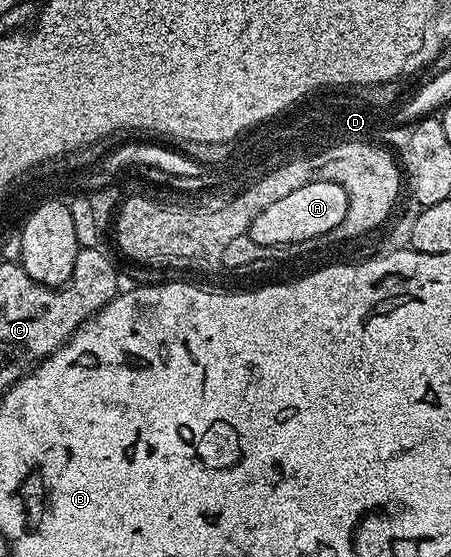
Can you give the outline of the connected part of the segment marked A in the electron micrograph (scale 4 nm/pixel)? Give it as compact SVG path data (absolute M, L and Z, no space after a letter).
M313 182L304 184L304 188L296 188L296 192L284 196L284 200L276 200L276 204L268 204L268 208L252 220L248 233L261 246L287 246L338 230L346 222L347 212L348 192L344 192L340 184Z

